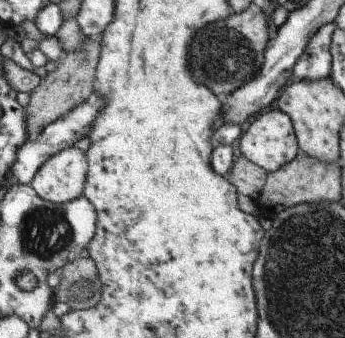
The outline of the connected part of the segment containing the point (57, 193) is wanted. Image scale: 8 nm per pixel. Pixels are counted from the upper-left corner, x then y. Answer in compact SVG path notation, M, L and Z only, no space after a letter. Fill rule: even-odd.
M70 147L51 156L36 173L31 185L43 199L65 204L83 196L88 180L87 152Z

